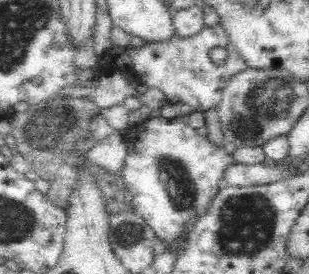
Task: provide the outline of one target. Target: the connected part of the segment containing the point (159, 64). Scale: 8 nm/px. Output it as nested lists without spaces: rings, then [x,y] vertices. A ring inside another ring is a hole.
[[[220,22],[212,27],[205,25],[198,34],[189,37],[174,37],[171,41],[145,43],[140,47],[128,46],[126,53],[131,59],[132,70],[140,76],[142,85],[159,89],[168,102],[188,104],[194,111],[200,112],[216,108],[228,80],[248,68],[240,53],[230,43]],[[216,46],[228,52],[226,60],[220,64],[210,60],[210,50]]]

